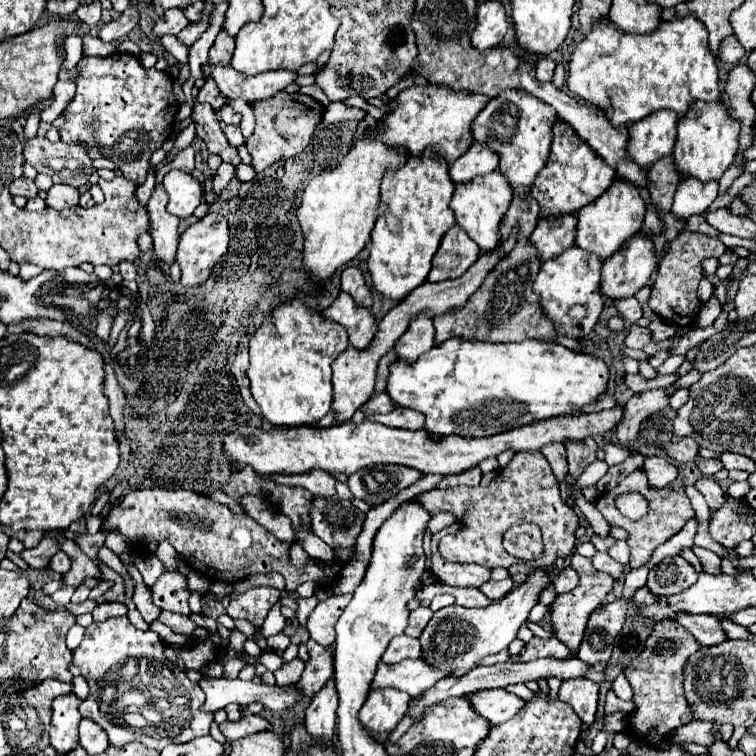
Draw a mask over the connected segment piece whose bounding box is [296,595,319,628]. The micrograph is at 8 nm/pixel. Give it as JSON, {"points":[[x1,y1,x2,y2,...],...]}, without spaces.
{"points":[[313,595,310,598,299,597,299,599,296,600,296,603,298,604,298,608,296,610,298,622,302,627,307,628,308,615,310,615,319,603,318,598,316,595]]}

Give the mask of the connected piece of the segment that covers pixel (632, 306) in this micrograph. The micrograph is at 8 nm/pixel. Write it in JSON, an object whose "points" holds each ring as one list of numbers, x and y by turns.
{"points":[[625,298,621,302,615,302,615,306,617,306,619,314,631,324,635,324,643,316,643,310,641,310,641,304,637,302,637,298]]}

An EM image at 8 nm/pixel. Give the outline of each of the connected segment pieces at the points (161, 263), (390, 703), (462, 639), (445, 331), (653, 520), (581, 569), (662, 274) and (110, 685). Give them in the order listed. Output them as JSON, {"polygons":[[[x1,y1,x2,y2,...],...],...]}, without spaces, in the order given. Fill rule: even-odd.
{"polygons":[[[157,186,147,202,147,210,151,216,151,230,153,236,153,252,155,252,155,264,163,270,167,270,177,256,179,246,179,218,167,212,167,194,163,186]],[[393,688,371,690,363,708,359,710,359,722,373,734,389,734,403,720,409,698,409,694]],[[537,570,529,576,529,580,517,588,513,588,505,598,493,602,487,608,463,608,457,604,451,604,447,608,441,608,433,614,427,628,421,634,421,658,447,674,455,672,469,672,479,666,479,662,487,656,493,656,501,650,505,650,515,638,521,624,525,624,529,610,537,604,537,598,543,588,549,584,549,574]],[[531,196,513,198,509,214,501,224,501,238,509,236,513,226,519,226,519,238,515,250,511,250,499,266,495,266,483,284,469,298,467,306,457,314,443,314,433,318,435,324,435,344,443,344,449,338,465,338,465,340,481,340,481,342,521,342,527,338,533,340,559,340,563,346,573,348,573,340,565,336,557,336,553,330,553,322,543,314,539,306,539,298,533,292,533,282,537,278,541,260,537,250,529,244,529,236,537,226,537,202]],[[635,470,635,472,629,474,615,490,611,490,609,494,599,496,599,500,597,500,597,510,605,516,605,520,607,520,611,526,625,528,625,530,629,532,627,544,631,546,631,568,639,568,639,566,647,564,649,558,653,556,655,548,661,546,663,542,667,542,671,536,675,536,675,532,679,532,679,530,685,526,685,522,687,522,689,518,693,518,691,502,689,502,689,498,685,496,685,486,683,486,679,480,675,480,675,482,671,482,669,486,657,490,657,488,651,488,651,486,647,484,647,476,645,476,643,470],[631,490,641,492,641,494,649,500,649,512,647,512,647,516,645,516,643,520,639,520,639,522,627,520,627,518,621,516,619,510,615,508,615,496,617,496,617,494,623,494,623,492,631,492]],[[573,552,571,558,571,568,579,574,579,584,575,590,567,592,567,594,559,594,557,600,551,604,551,622,555,626,555,636,567,644,571,650,577,650,579,644,581,644,581,638,583,638,583,632,585,632,585,624,589,620,589,614,603,602,603,598,611,592,613,588,613,578,609,578,609,574,601,574,599,570,593,568,591,564,591,558,583,558,581,554]],[[697,232,679,234,671,242,669,254,659,264,653,292,649,298,651,310,669,322,675,322,677,326,693,324,693,320,697,318,697,312,701,308,701,302,697,298,697,286,699,286,699,280,703,278,703,266,701,264,705,258,719,258,725,250,727,248,719,238,709,238,709,236,697,234]],[[117,616,105,622,99,622,99,624,93,622,91,626,87,626,83,642,73,650,73,664,81,670,83,678,91,688,89,696,81,702,79,712,83,718,97,722,107,732,111,746,123,748,129,742,141,742,147,748,161,752,165,746,169,746,169,742,187,744,193,738,209,734,213,714,201,710,205,702,203,690,199,688,199,684,191,682,185,672,177,670,177,666,173,666,169,658,165,658,163,648,165,644,159,638,159,634,151,630,147,632,137,630,127,616]]]}

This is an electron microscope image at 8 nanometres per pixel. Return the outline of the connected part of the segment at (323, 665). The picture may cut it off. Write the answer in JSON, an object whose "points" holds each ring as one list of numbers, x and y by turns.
{"points":[[313,640,307,642,307,648,309,662,305,666,305,672,301,674,299,686,305,690,305,694,313,696,333,678,333,648,331,646,323,648]]}

